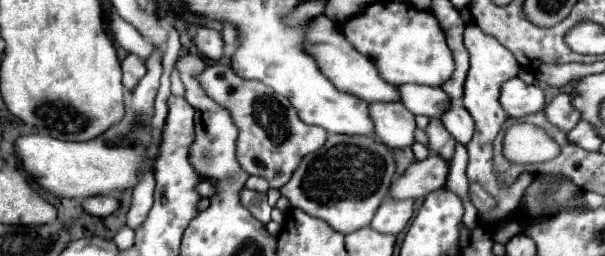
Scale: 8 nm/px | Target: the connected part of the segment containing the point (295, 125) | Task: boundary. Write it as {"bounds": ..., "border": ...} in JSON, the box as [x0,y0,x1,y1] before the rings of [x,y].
{"bounds":[198,64,328,188],"border":[[[210,64],[204,72],[198,76],[200,86],[204,92],[222,108],[226,108],[238,128],[238,140],[236,140],[236,160],[244,168],[244,172],[262,176],[270,182],[272,188],[282,188],[294,170],[298,168],[300,160],[316,152],[324,146],[328,134],[320,126],[308,126],[298,116],[292,104],[272,88],[256,82],[256,80],[244,80],[232,72],[230,66],[222,64]]]}

